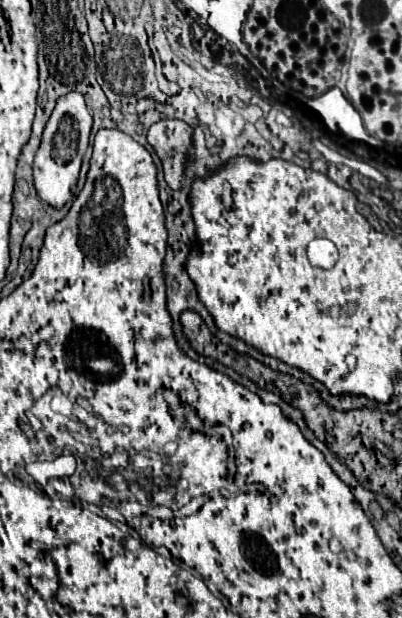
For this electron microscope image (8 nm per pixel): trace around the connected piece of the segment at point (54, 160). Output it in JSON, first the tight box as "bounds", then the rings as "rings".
{"bounds":[33,93,93,209],"rings":[[[69,93],[61,97],[45,125],[43,141],[33,161],[33,183],[37,189],[37,195],[53,209],[61,209],[73,195],[71,189],[79,179],[81,159],[89,145],[87,141],[89,141],[91,125],[93,125],[93,119],[85,105],[85,97],[79,93]]]}

